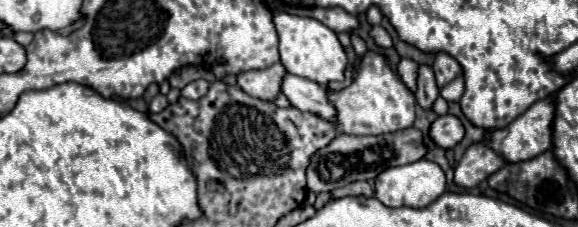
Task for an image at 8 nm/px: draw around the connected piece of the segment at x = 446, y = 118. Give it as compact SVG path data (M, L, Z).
M452 114L440 116L440 118L432 124L432 128L430 128L430 138L432 138L438 146L442 146L442 148L452 148L452 146L456 146L456 144L462 140L462 134L464 134L462 122L460 122L456 116L452 116Z

